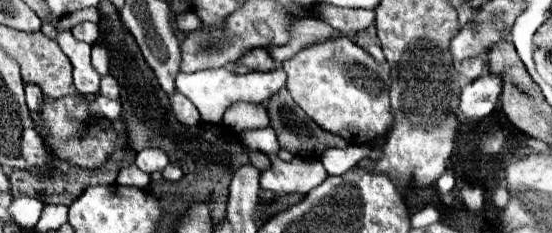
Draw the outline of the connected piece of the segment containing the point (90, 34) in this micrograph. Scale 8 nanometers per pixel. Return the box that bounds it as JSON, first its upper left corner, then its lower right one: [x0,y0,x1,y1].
[71,21,99,45]

